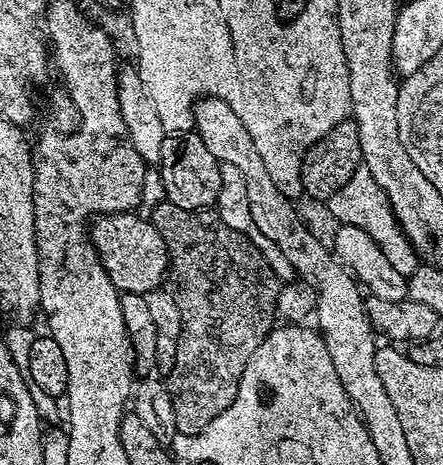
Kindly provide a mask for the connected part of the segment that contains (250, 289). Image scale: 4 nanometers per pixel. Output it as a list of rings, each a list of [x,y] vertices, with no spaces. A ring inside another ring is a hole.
[[[167,200],[151,207],[150,221],[162,236],[168,249],[171,277],[176,277],[174,293],[182,312],[182,333],[178,340],[172,371],[166,375],[168,397],[172,400],[174,426],[187,436],[195,436],[208,427],[223,410],[230,408],[250,356],[266,340],[277,321],[276,297],[282,282],[268,267],[257,243],[251,237],[234,231],[211,209],[187,210]]]

